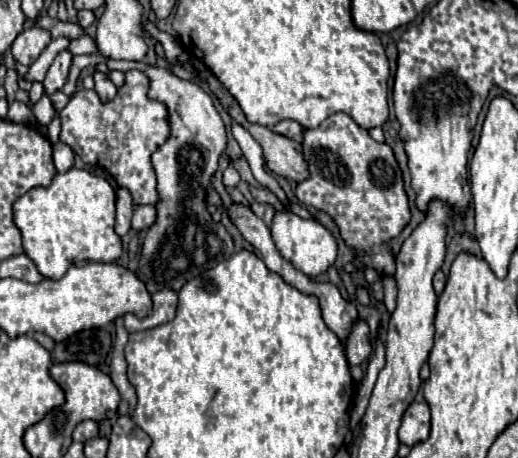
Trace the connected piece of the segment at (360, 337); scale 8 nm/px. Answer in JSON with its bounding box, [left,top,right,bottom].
[346,320,372,366]

